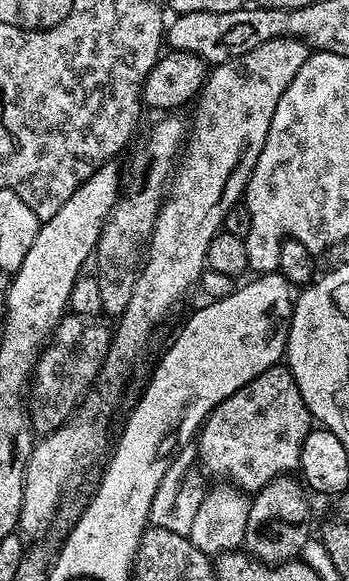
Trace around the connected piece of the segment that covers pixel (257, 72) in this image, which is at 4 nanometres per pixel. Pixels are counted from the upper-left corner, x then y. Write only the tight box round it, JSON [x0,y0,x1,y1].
[19,38,310,539]

